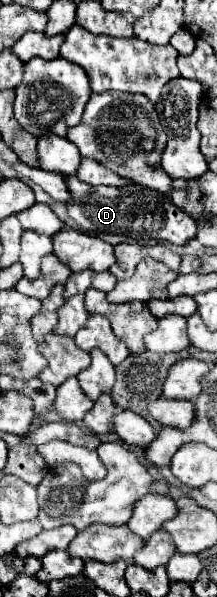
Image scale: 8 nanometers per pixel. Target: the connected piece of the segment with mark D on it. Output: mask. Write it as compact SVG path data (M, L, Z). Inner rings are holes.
M67 175L65 183L71 193L71 201L67 203L69 217L83 233L99 237L111 245L137 239L163 239L173 245L185 245L197 233L197 223L185 217L185 213L181 213L181 209L177 209L167 195L157 193L155 189L147 189L135 183L123 187L87 185L73 175Z

